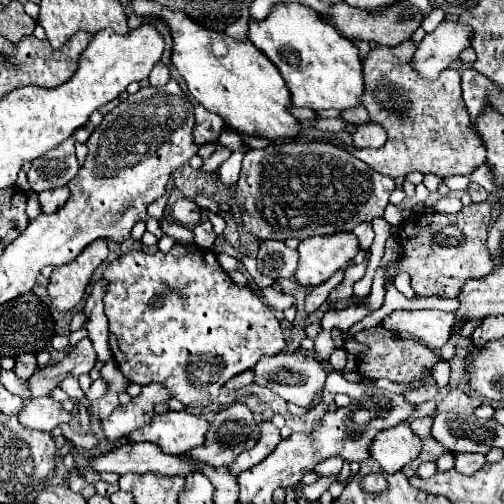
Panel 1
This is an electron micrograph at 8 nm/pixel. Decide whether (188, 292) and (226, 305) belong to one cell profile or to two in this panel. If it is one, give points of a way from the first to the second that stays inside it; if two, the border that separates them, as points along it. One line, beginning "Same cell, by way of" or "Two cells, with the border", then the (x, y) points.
Same cell, by way of (205, 292)

